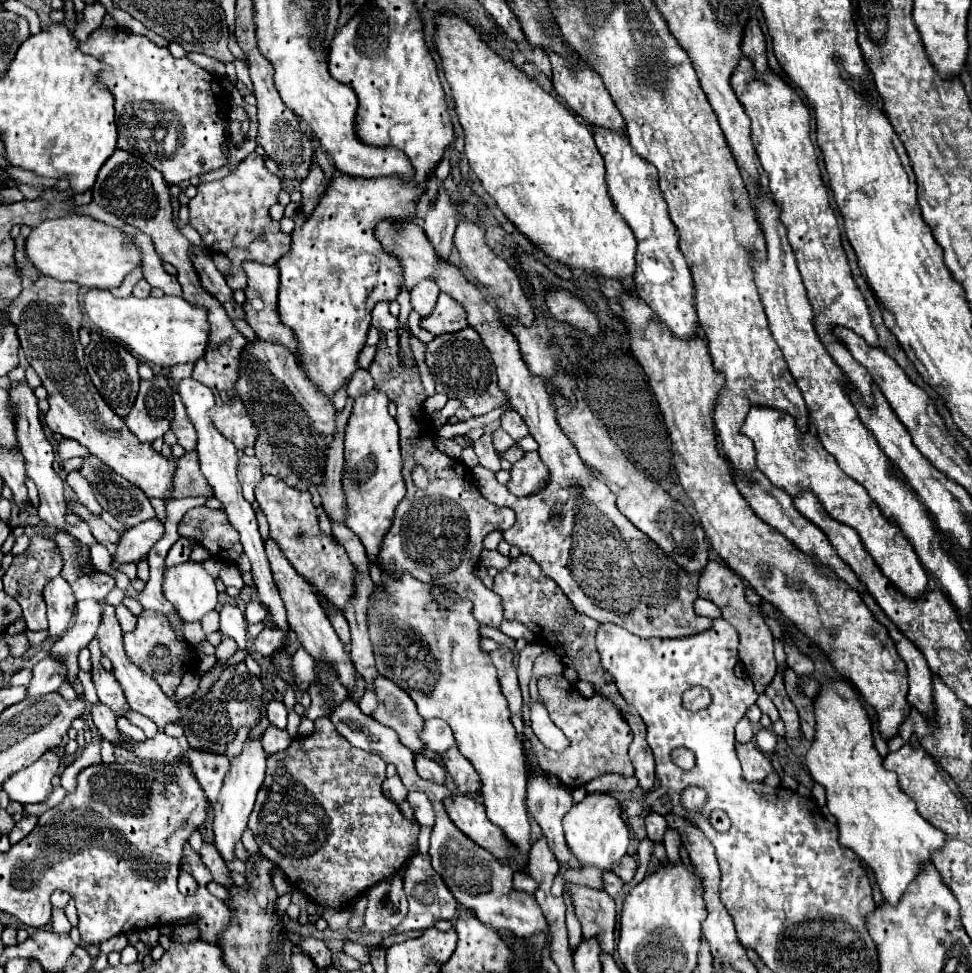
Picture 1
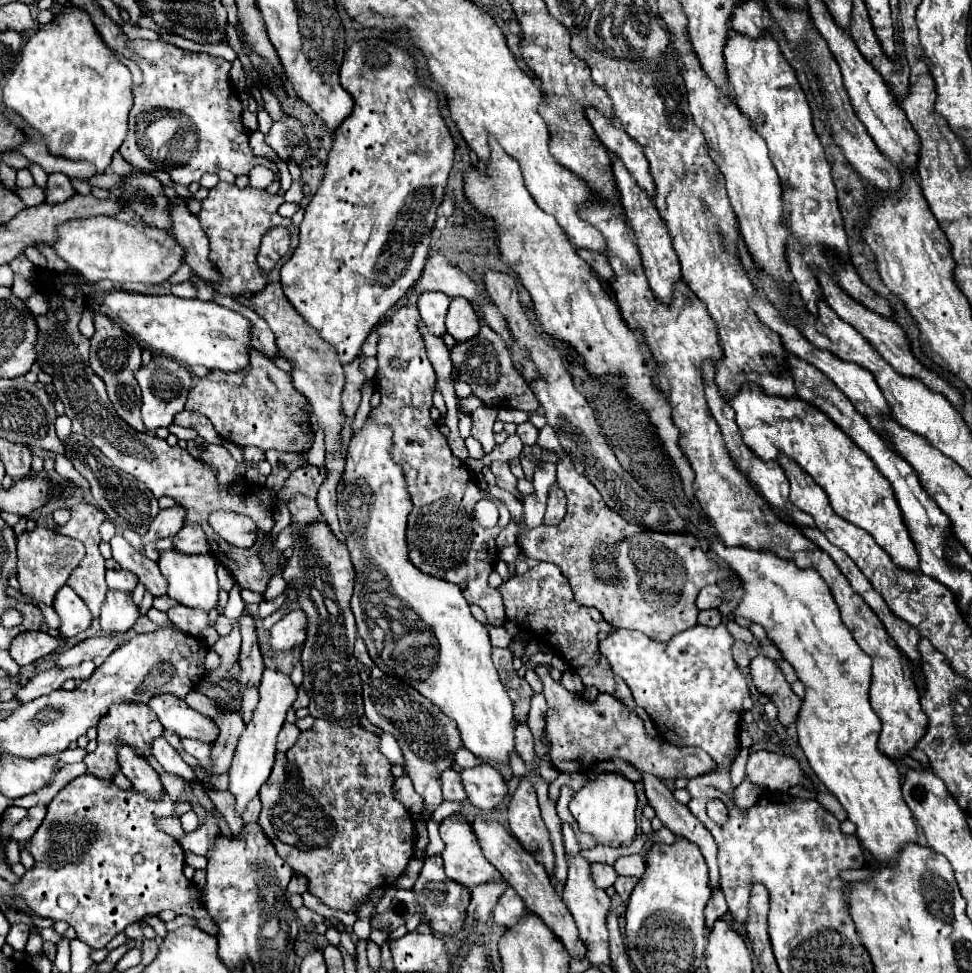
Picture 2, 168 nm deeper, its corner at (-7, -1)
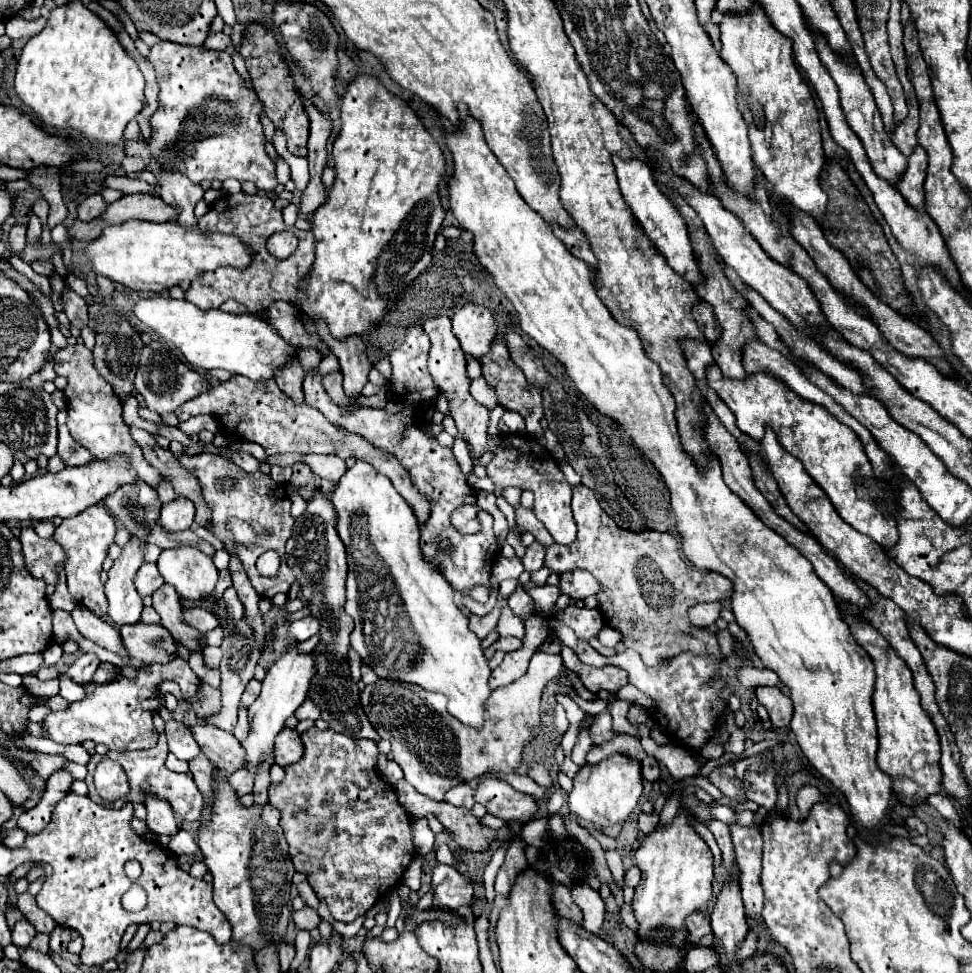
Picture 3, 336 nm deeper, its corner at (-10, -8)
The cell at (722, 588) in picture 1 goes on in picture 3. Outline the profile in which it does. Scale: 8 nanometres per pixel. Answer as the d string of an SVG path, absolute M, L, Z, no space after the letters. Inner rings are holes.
M756 687L756 699L768 709L770 721L776 727L788 727L794 715L794 705L778 687Z

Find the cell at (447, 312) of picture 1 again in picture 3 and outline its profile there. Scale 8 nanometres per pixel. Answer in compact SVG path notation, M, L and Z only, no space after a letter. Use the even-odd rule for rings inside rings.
M466 303L452 317L452 329L464 353L480 359L490 349L496 337L496 321L492 313L474 303Z

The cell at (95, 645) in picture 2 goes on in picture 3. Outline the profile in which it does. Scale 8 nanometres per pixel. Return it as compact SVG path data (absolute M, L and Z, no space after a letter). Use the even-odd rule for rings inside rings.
M138 623L134 627L120 627L122 645L130 659L144 663L168 663L176 655L174 637L162 625Z

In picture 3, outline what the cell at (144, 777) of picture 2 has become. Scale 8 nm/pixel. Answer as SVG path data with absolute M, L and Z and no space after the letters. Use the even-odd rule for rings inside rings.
M150 793L144 795L144 803L146 803L146 811L148 811L146 823L152 833L156 833L156 835L176 835L178 833L178 823L176 823L170 803L166 803L162 797L150 795Z

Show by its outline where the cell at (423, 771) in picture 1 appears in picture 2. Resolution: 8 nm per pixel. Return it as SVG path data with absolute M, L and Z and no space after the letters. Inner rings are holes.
M445 770L441 774L441 788L443 788L443 798L445 800L467 800L463 782L457 770Z

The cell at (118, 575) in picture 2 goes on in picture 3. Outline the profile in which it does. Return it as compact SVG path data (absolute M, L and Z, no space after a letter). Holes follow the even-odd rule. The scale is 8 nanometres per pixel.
M144 563L134 577L134 585L136 585L138 595L146 597L146 595L152 595L158 587L162 587L164 579L158 573L158 567L154 563Z

